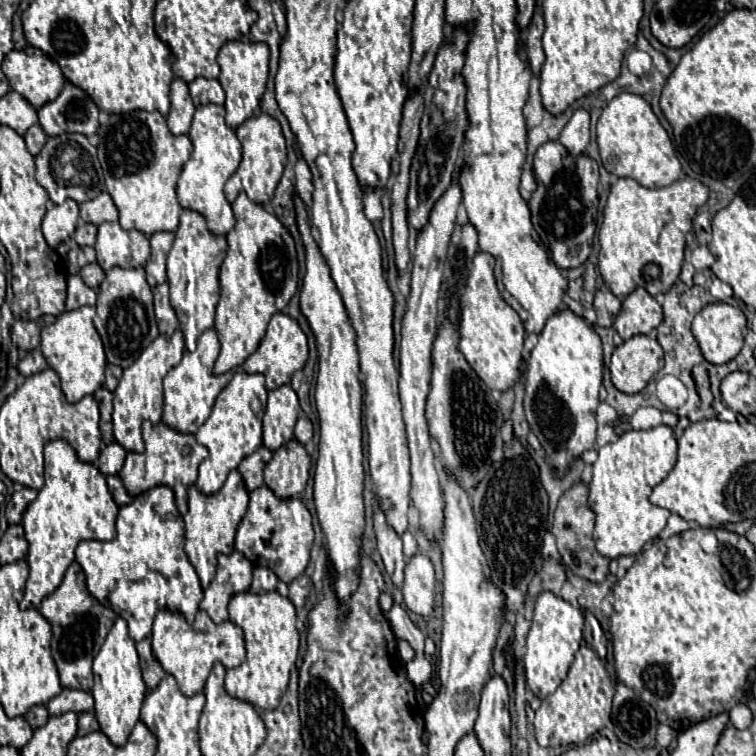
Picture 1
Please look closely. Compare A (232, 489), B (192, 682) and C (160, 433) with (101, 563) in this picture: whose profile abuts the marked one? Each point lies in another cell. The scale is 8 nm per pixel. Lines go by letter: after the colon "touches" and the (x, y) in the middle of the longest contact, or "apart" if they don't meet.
A: touches (187, 555)
B: touches (172, 610)
C: touches (171, 490)

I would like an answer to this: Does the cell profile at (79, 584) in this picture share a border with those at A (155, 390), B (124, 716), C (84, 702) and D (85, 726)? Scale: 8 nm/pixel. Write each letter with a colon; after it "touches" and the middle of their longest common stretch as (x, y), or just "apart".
A: apart
B: touches (98, 652)
C: touches (77, 688)
D: apart

